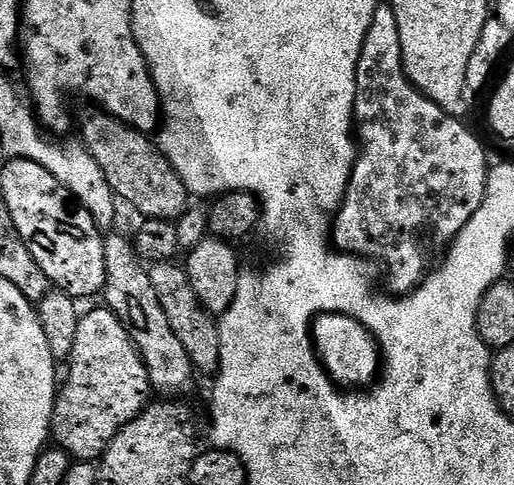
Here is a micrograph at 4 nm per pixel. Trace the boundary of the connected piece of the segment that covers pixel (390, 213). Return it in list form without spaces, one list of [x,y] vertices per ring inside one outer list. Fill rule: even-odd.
[[[376,22],[372,24],[370,31],[367,32],[367,41],[363,44],[363,57],[359,59],[362,95],[360,95],[357,101],[357,120],[360,124],[361,151],[358,153],[355,169],[351,172],[351,185],[347,188],[347,197],[343,200],[343,206],[337,214],[337,225],[333,230],[334,237],[342,249],[348,250],[353,254],[364,254],[369,258],[378,258],[382,261],[385,265],[386,279],[387,276],[391,279],[392,290],[390,289],[390,291],[395,294],[406,294],[423,283],[424,275],[429,268],[429,265],[427,265],[427,235],[431,232],[432,238],[437,243],[444,243],[443,245],[446,245],[454,240],[457,234],[461,234],[461,230],[465,230],[469,218],[473,218],[473,214],[477,214],[481,202],[485,202],[487,197],[487,180],[493,175],[489,164],[487,168],[487,148],[483,145],[482,138],[465,121],[458,120],[455,117],[458,115],[452,114],[446,108],[442,108],[437,101],[419,91],[411,83],[403,62],[404,43],[405,36],[401,31],[400,25],[398,28],[395,24]]]

